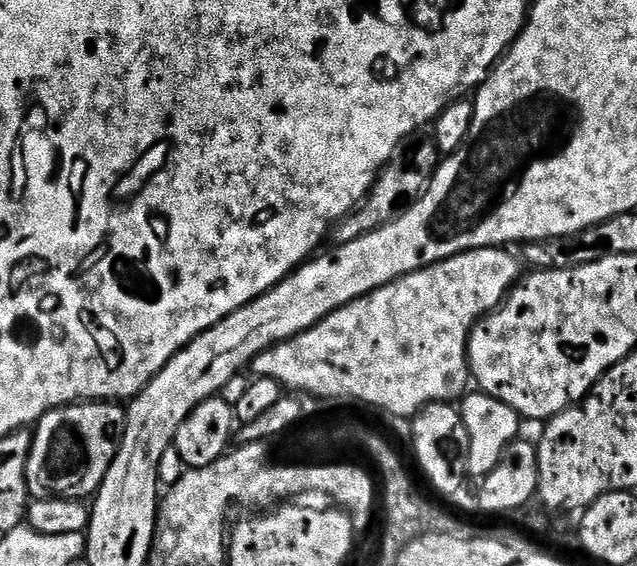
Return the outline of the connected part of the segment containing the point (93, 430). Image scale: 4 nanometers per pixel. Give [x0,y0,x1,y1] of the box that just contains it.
[26,400,126,500]

